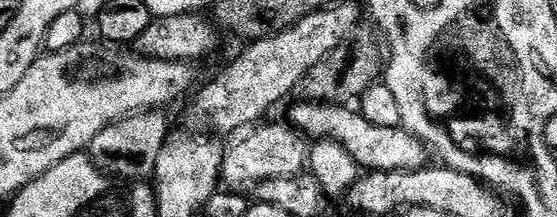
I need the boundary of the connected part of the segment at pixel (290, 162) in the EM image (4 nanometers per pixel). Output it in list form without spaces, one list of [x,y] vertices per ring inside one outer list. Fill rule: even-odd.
[[[285,122],[269,123],[262,125],[267,127],[254,129],[259,131],[251,130],[247,139],[240,140],[231,151],[229,148],[223,154],[220,183],[227,192],[250,193],[259,183],[269,179],[292,179],[295,175],[303,174],[308,163],[307,136]]]

